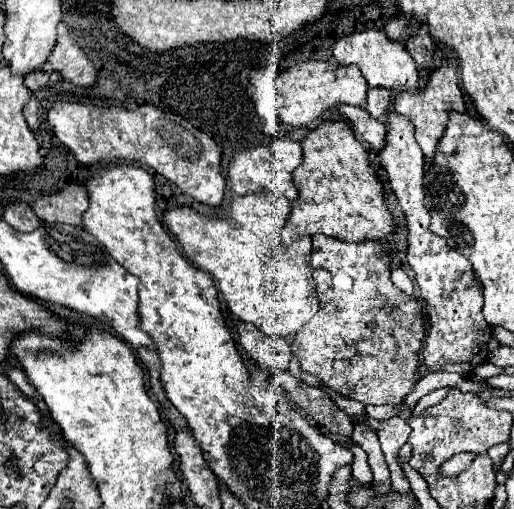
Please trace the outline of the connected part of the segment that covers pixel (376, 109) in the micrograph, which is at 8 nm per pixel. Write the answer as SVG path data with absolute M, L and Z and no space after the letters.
M370 88L368 92L368 104L366 104L366 110L378 120L382 122L384 126L386 124L386 112L388 112L388 106L390 106L390 92L386 88Z

